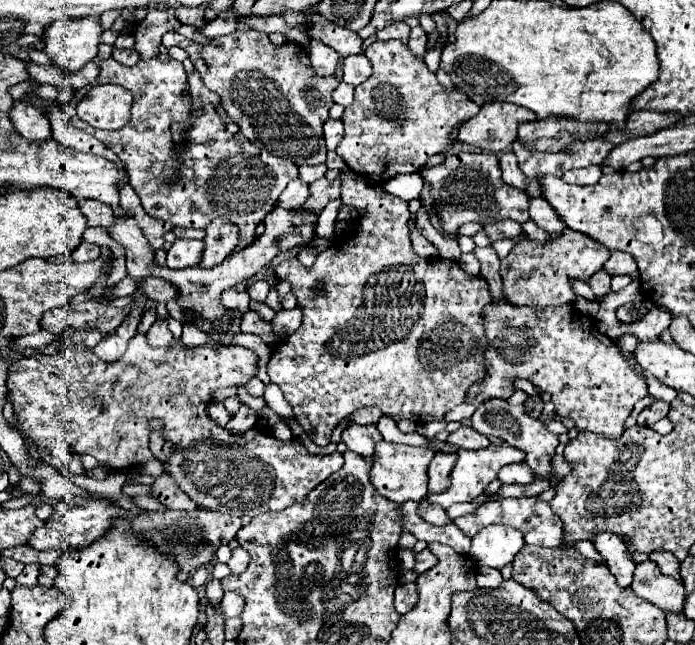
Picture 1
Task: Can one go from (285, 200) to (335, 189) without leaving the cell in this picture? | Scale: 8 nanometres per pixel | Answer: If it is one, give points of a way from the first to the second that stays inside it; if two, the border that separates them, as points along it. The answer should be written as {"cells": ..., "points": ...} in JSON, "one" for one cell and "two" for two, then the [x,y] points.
{"cells":"two","points":[[303,207],[303,204],[305,204],[307,198],[309,198],[310,185]]}

